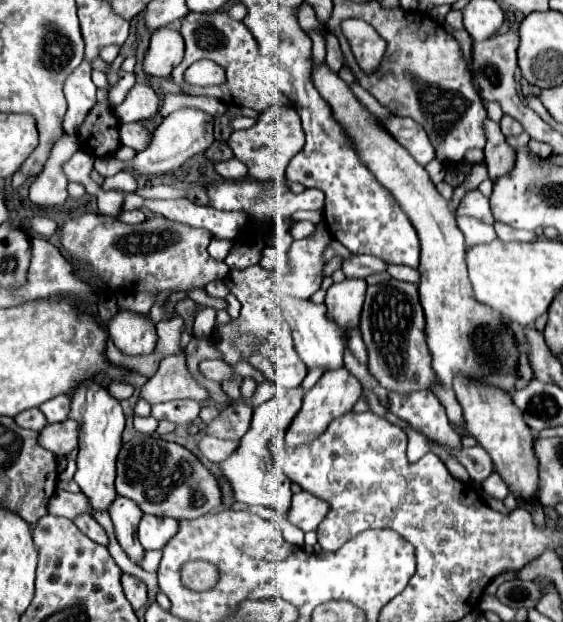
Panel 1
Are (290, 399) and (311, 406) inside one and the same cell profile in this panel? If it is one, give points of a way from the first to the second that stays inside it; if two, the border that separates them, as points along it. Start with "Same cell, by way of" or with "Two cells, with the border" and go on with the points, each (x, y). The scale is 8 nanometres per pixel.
Two cells, with the border (284, 436), (284, 432), (287, 432), (294, 416), (302, 407), (303, 395)

